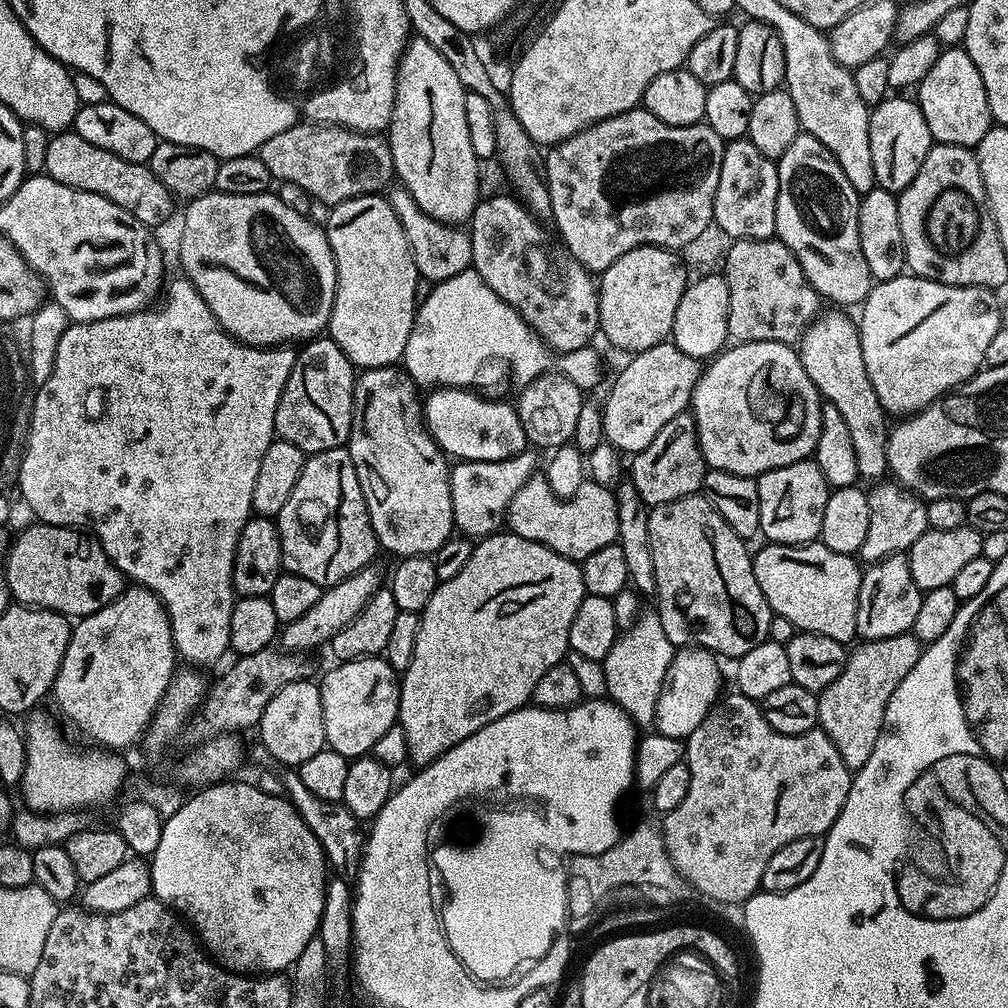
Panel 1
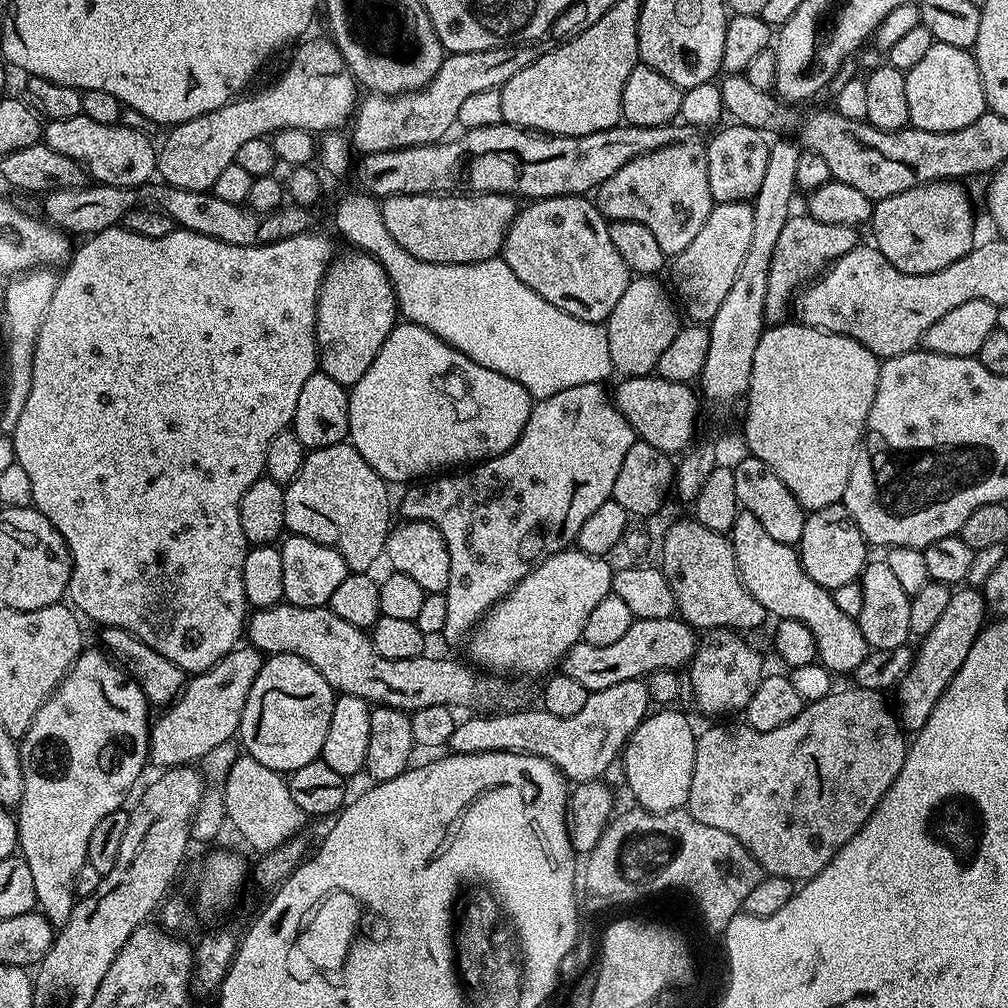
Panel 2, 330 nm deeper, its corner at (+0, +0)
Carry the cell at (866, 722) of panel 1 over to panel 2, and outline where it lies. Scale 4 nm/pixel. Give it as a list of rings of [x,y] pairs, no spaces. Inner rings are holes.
[[[961,587],[953,591],[942,618],[938,618],[937,624],[934,625],[934,630],[930,630],[930,634],[926,634],[919,641],[920,649],[918,647],[915,649],[908,672],[894,689],[894,697],[896,696],[894,708],[898,713],[899,723],[909,733],[915,734],[920,731],[926,718],[930,718],[946,686],[952,681],[954,674],[958,674],[962,662],[966,662],[970,646],[974,646],[981,628],[985,627],[984,616],[986,617],[986,609],[983,595],[977,589]]]

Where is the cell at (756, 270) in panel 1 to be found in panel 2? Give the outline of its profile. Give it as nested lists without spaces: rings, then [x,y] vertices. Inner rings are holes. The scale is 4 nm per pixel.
[[[793,214],[782,226],[782,235],[774,246],[774,258],[770,258],[770,282],[766,282],[766,306],[764,319],[780,322],[789,315],[790,305],[799,289],[817,279],[837,258],[846,255],[858,246],[856,228],[834,222],[818,222],[807,214]]]

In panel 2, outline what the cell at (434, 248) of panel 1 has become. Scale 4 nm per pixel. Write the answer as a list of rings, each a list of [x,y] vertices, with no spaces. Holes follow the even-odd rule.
[[[481,192],[479,194],[406,194],[405,196],[387,197],[381,203],[380,209],[382,210],[382,218],[386,222],[386,230],[390,230],[390,238],[394,238],[394,242],[398,242],[398,246],[402,246],[402,250],[414,254],[414,258],[425,260],[428,264],[473,264],[474,262],[493,259],[503,249],[504,239],[508,233],[508,227],[512,224],[513,218],[516,217],[518,204],[513,197],[494,194],[493,192]]]

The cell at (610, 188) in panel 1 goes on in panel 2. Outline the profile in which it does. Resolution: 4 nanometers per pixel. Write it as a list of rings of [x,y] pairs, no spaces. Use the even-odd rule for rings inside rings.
[[[689,138],[679,144],[662,146],[662,150],[626,162],[618,174],[600,185],[594,196],[596,207],[609,221],[642,222],[642,226],[654,234],[668,258],[675,258],[686,250],[705,226],[714,207],[710,194],[708,149],[703,143],[695,144],[694,141]]]

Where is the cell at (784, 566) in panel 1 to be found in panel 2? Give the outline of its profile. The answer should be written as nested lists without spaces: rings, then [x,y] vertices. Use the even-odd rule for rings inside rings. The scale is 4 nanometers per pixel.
[[[740,511],[738,518],[734,518],[734,526],[730,533],[734,558],[738,562],[738,574],[758,602],[773,617],[785,620],[794,618],[794,622],[802,622],[814,634],[816,654],[819,663],[829,672],[855,673],[858,666],[868,657],[870,651],[866,638],[862,634],[857,617],[842,614],[838,610],[829,589],[818,586],[800,561],[800,553],[793,545],[777,542],[770,538],[766,530],[762,530],[762,522],[754,518],[754,514]]]

